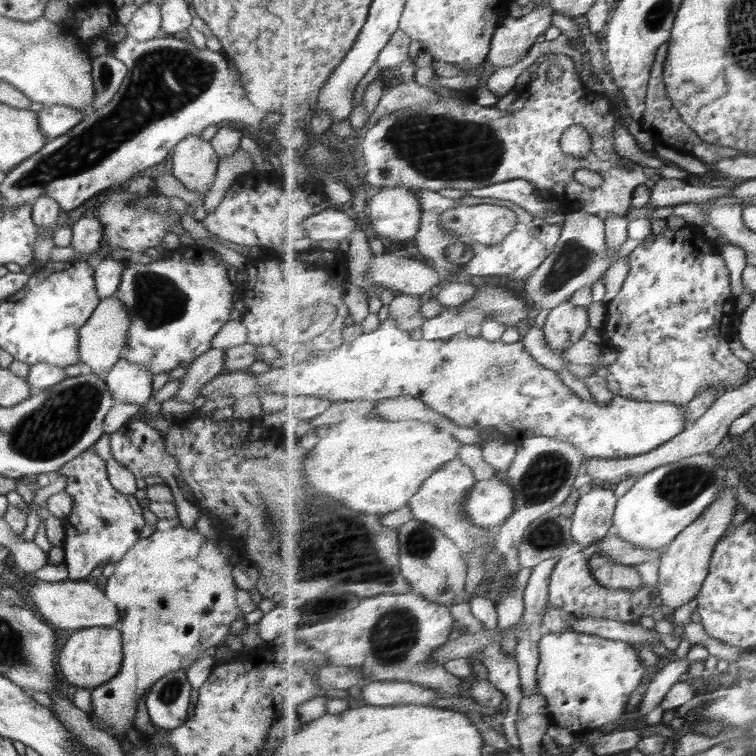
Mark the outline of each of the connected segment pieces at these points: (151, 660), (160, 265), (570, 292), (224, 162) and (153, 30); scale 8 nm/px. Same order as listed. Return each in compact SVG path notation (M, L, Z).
M181 524L176 525L174 528L168 530L158 530L152 535L148 536L145 539L140 539L136 541L132 548L129 551L126 551L126 554L116 563L117 568L116 572L113 573L110 577L105 579L104 594L108 597L116 609L122 620L116 623L115 628L122 634L122 647L123 647L123 659L122 659L122 668L120 672L117 672L116 676L112 678L109 682L105 684L98 685L96 688L91 689L91 709L89 714L99 718L105 726L113 728L114 738L122 736L133 736L136 732L133 732L135 729L134 726L134 716L136 716L136 704L138 700L146 694L151 689L151 686L154 685L158 680L161 680L162 677L168 675L170 672L182 670L187 671L202 654L208 648L219 647L220 643L224 641L230 634L230 624L236 620L238 614L241 612L241 609L237 605L237 592L238 587L232 580L232 566L229 561L227 561L224 556L226 554L222 553L222 547L216 543L214 539L206 539L205 536L200 532L198 528L189 529L184 528Z
M194 243L173 249L170 258L158 259L151 264L138 259L124 262L122 277L115 295L122 301L131 323L128 346L122 358L146 367L153 375L170 372L177 366L191 363L197 356L211 349L214 336L230 320L230 312L238 305L232 301L239 269L226 264L213 249Z
M569 210L563 235L556 250L545 264L527 280L524 290L529 304L536 309L554 310L585 286L593 285L604 278L608 269L618 258L630 256L645 240L630 238L615 254L609 254L607 243L607 222L601 216L590 214L586 210Z
M241 149L236 154L219 160L218 169L216 169L216 178L214 179L214 183L212 183L212 189L206 193L203 208L208 213L214 212L216 206L226 196L226 190L230 188L230 184L234 182L234 179L252 169L250 154Z
M147 2L138 7L126 25L127 36L146 42L162 35L159 2Z

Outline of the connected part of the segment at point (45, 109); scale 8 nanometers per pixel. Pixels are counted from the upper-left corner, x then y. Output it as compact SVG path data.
M44 105L37 112L38 125L46 140L50 141L72 130L74 125L80 124L85 113L78 109L62 105Z

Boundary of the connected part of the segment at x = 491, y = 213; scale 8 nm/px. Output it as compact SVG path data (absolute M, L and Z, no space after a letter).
M480 204L460 206L446 211L443 225L464 241L498 244L508 238L518 226L518 214L506 206Z

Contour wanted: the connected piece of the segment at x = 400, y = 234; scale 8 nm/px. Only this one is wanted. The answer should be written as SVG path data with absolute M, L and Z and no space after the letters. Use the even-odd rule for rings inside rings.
M383 188L372 202L371 228L386 244L416 239L421 231L422 200L411 188Z

